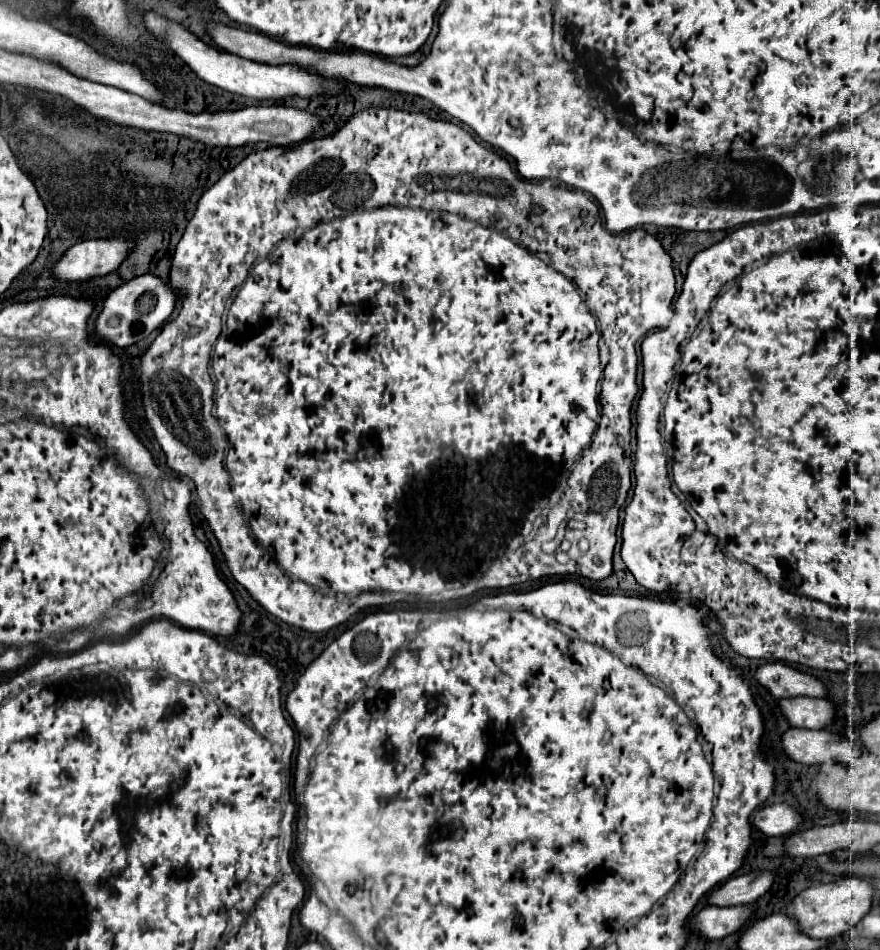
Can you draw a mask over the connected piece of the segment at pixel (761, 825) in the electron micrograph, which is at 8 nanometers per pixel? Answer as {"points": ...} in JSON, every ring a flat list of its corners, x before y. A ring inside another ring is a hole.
{"points":[[788,803,764,805,752,813,752,825,770,837,788,837,802,823,802,815]]}

